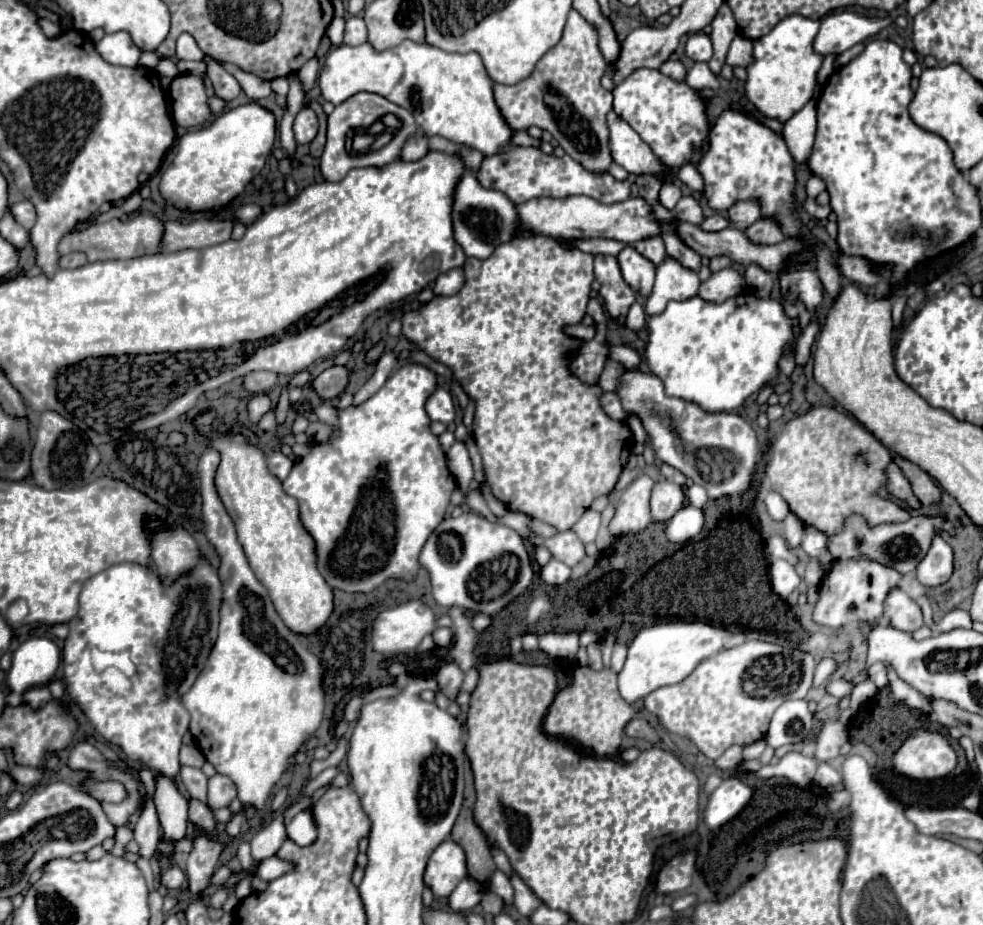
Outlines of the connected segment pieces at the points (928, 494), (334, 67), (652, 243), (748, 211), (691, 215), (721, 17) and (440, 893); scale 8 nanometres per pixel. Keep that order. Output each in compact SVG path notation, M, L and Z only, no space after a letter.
M898 457L898 463L902 463L902 471L910 479L910 483L914 487L914 495L918 495L922 505L938 505L942 499L942 489L934 483L934 479L928 473L924 473L918 465L914 465L902 457Z
M410 39L384 51L376 51L370 43L362 43L358 47L340 45L326 55L322 73L318 77L318 85L322 89L324 99L334 105L340 105L348 97L362 93L362 91L378 93L384 99L410 111L416 119L416 125L426 135L446 137L454 143L462 143L472 149L478 149L484 155L502 153L510 145L512 131L510 127L506 127L506 121L502 119L502 115L498 115L498 107L494 103L494 93L492 93L492 79L488 77L480 55L474 51L472 53L446 53L428 43L414 43Z
M660 235L640 239L640 241L636 241L632 247L634 247L638 253L642 253L644 257L648 257L654 265L658 265L658 263L666 257L666 249L664 249L664 243L662 243Z
M744 199L744 201L736 201L730 209L730 219L734 223L734 227L738 229L746 229L750 227L754 221L760 219L760 201L758 199Z
M690 195L678 201L678 205L674 207L674 215L684 223L694 223L694 225L700 225L704 221L704 211L700 203Z
M722 3L722 7L718 9L716 17L712 19L712 45L714 45L714 57L708 61L712 73L720 73L722 65L724 65L724 59L726 59L726 51L734 39L734 35L738 35L738 29L736 29L736 23L734 23L734 17L732 17L732 11L728 7L728 3Z
M446 839L430 855L424 883L434 891L436 897L448 897L466 875L464 849L452 839Z

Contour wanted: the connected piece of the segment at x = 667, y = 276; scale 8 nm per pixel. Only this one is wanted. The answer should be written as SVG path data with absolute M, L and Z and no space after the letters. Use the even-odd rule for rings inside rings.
M670 255L656 267L654 291L646 303L646 315L658 315L664 311L670 299L690 299L698 293L698 273L684 267Z

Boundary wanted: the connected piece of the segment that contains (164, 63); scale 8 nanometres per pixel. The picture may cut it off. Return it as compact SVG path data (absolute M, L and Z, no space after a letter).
M160 59L156 71L160 77L168 77L168 79L174 79L178 75L178 69L176 69L174 61L170 61L170 59Z

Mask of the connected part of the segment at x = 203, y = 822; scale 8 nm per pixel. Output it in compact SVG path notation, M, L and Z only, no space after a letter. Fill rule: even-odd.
M190 799L188 817L190 817L190 821L192 821L196 827L202 827L202 831L206 831L208 835L214 833L216 821L214 821L210 809L208 809L204 803L200 803L200 801L196 801L196 799Z

